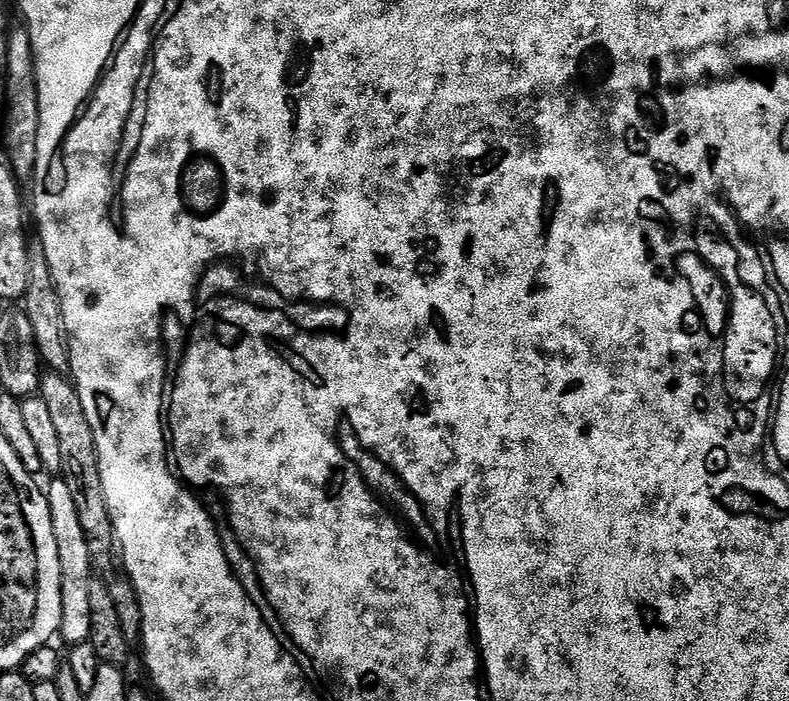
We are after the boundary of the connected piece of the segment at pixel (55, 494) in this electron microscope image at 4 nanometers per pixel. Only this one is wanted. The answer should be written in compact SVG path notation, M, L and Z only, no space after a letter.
M56 478L52 485L47 485L46 495L50 506L50 522L54 526L54 538L58 542L58 562L62 578L62 622L58 633L68 646L83 644L91 637L90 626L90 582L94 579L94 569L90 558L90 546L86 534L82 534L82 521L78 518L78 509L70 486L63 478Z

